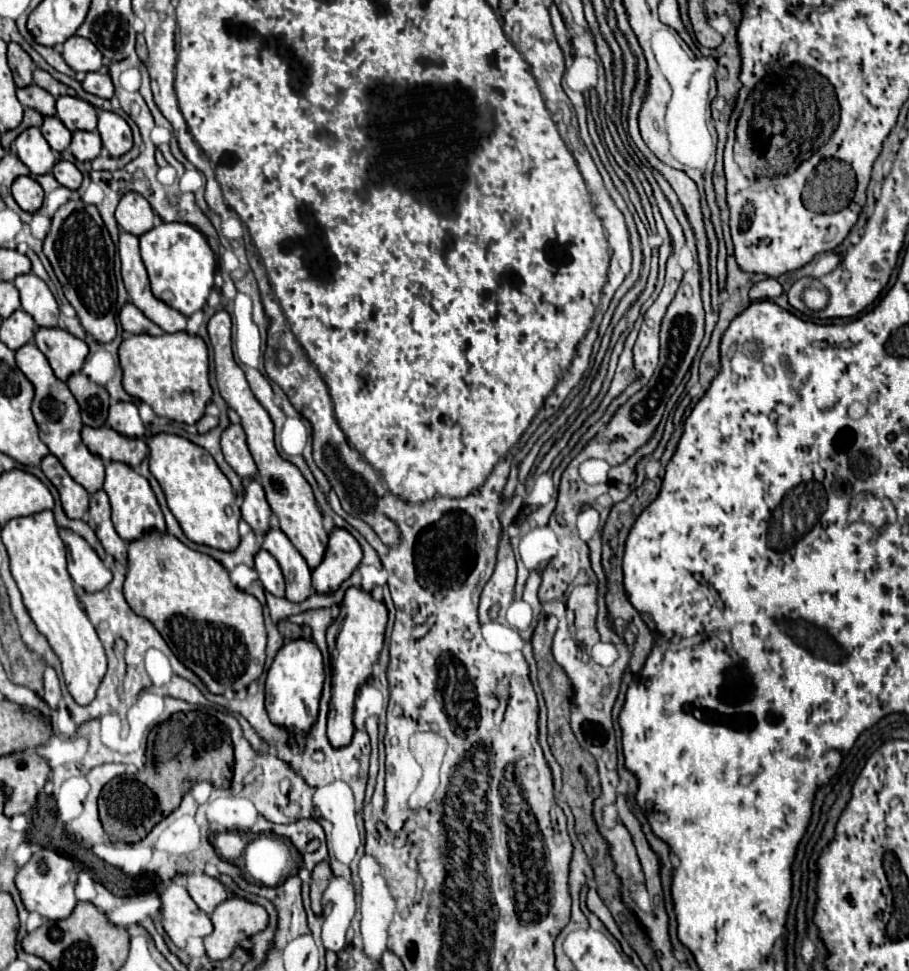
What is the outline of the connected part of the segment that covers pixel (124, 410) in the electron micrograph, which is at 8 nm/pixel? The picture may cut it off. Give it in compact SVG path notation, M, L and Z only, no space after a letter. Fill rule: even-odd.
M113 402L109 406L107 424L113 430L117 430L125 436L131 436L131 438L143 438L143 434L145 434L143 420L133 402Z

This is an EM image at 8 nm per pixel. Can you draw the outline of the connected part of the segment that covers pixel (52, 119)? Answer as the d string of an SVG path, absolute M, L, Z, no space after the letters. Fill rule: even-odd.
M47 116L43 120L43 126L41 126L41 132L45 136L45 140L49 142L49 146L55 150L55 152L61 152L69 146L71 142L71 132L67 130L67 126L63 126L63 122L57 118L57 116Z

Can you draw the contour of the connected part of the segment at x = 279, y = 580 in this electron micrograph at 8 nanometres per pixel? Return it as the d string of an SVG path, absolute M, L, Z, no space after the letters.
M263 548L255 554L255 570L267 592L271 592L275 596L285 596L285 580L283 580L283 572L279 568L279 562Z

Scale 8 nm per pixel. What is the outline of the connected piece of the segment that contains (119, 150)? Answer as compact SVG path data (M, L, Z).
M101 110L97 132L99 132L99 136L103 140L103 146L107 148L109 156L123 156L133 146L131 128L117 112Z

